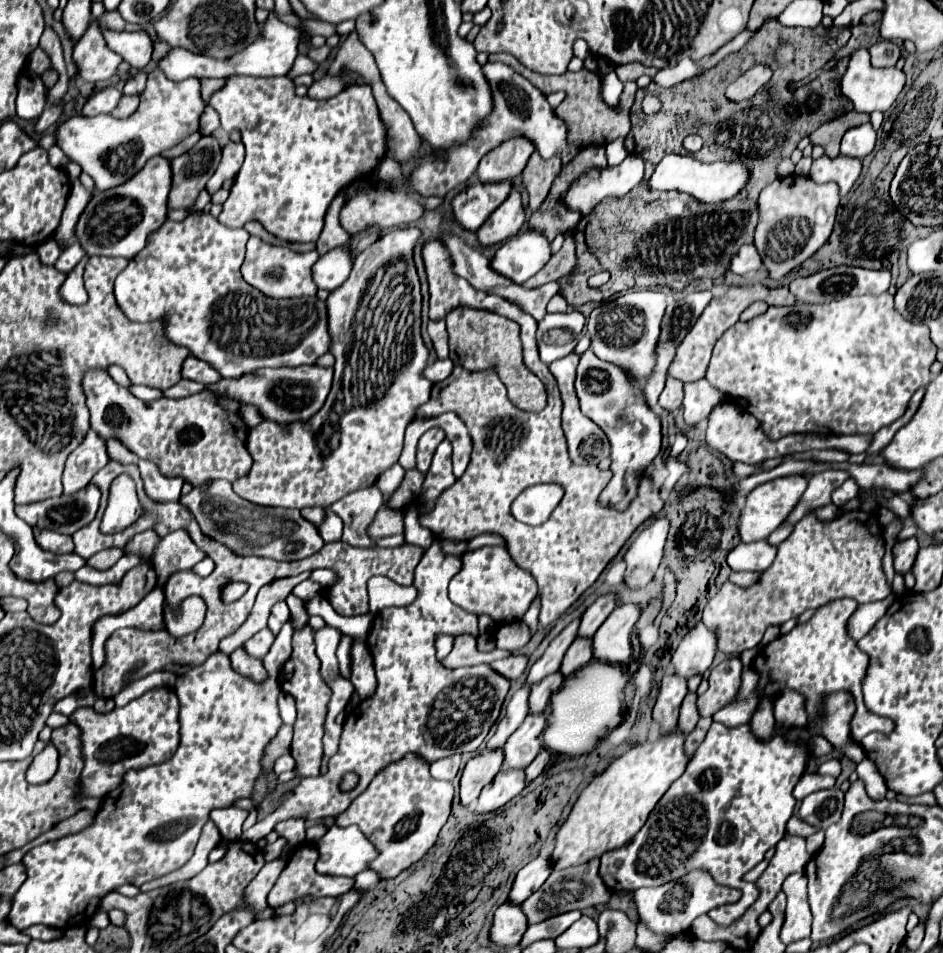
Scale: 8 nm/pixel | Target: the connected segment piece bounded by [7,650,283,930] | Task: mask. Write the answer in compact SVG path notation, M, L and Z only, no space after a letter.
M217 650L203 664L177 678L175 694L181 702L181 742L173 758L159 766L127 772L123 784L103 798L93 828L85 828L85 832L79 832L77 836L65 836L61 840L41 844L25 854L23 864L27 868L27 880L15 892L11 912L7 916L9 924L17 930L27 930L35 924L59 930L85 926L95 914L101 898L117 886L141 886L143 882L181 868L193 856L201 828L209 820L211 810L229 808L237 800L253 796L257 778L263 774L261 760L265 748L283 724L277 710L277 696L281 694L277 678L267 676L263 682L255 682L253 678L235 672L229 656Z

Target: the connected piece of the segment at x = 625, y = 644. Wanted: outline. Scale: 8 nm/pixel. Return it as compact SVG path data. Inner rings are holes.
M621 604L601 624L593 636L593 658L609 664L631 662L631 630L643 608L639 604Z

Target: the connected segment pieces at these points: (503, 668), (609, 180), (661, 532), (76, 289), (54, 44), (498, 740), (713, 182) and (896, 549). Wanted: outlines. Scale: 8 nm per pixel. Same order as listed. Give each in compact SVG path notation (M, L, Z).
M509 656L509 658L503 658L503 660L497 660L493 664L489 664L489 668L497 674L501 674L503 678L507 678L509 682L517 680L523 672L525 672L525 666L527 666L527 658L525 656Z
M631 154L619 168L589 172L573 182L573 188L565 195L565 205L589 214L605 196L625 196L643 180L643 163L641 156Z
M655 518L631 542L625 554L625 562L627 562L625 582L631 588L647 586L653 580L653 574L659 568L661 558L663 558L663 546L667 540L667 532L669 532L669 520Z
M87 256L69 272L65 284L59 289L60 297L73 305L83 305L87 302L88 294L83 286L83 266L87 262Z
M45 28L43 36L41 36L41 42L39 42L39 48L45 50L53 62L53 68L59 72L59 76L65 74L65 62L63 62L63 48L61 48L61 42L57 38L57 34L51 30L51 28Z
M523 684L511 698L511 702L507 704L507 710L505 710L505 716L499 720L497 724L497 732L495 736L487 742L487 748L503 748L505 746L505 740L513 734L513 730L519 728L521 720L525 720L525 716L529 714L529 692L531 692L531 686L529 684Z
M669 154L665 156L651 180L649 180L649 188L653 190L679 190L679 192L687 192L693 198L701 200L701 202L723 202L733 198L743 186L745 186L745 178L749 174L745 172L745 168L741 164L727 164L727 162L713 162L713 164L703 164L691 156L677 156L677 154Z
M909 538L909 540L903 540L903 542L897 542L893 546L893 568L897 574L907 574L915 562L915 556L917 556L917 540L915 538Z

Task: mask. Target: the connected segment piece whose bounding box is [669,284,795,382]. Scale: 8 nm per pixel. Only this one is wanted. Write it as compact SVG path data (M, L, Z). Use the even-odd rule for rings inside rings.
M753 284L753 286L729 286L725 294L721 296L713 296L711 302L707 304L707 308L703 310L703 314L699 316L699 320L695 322L695 326L691 328L691 332L685 336L683 344L677 348L675 360L669 366L669 376L681 380L681 382L693 382L693 380L701 380L706 374L706 370L712 355L715 343L721 334L731 328L737 320L739 314L753 302L763 300L769 306L793 306L793 294L787 288L765 288L763 284Z

